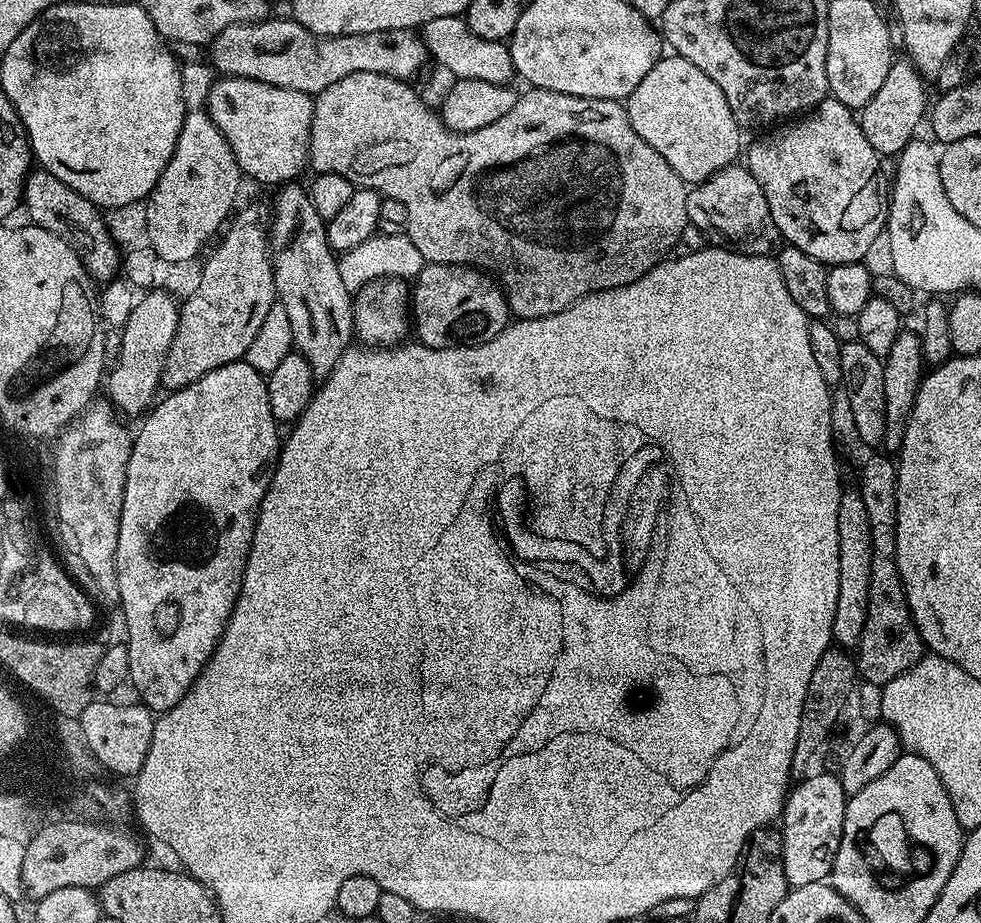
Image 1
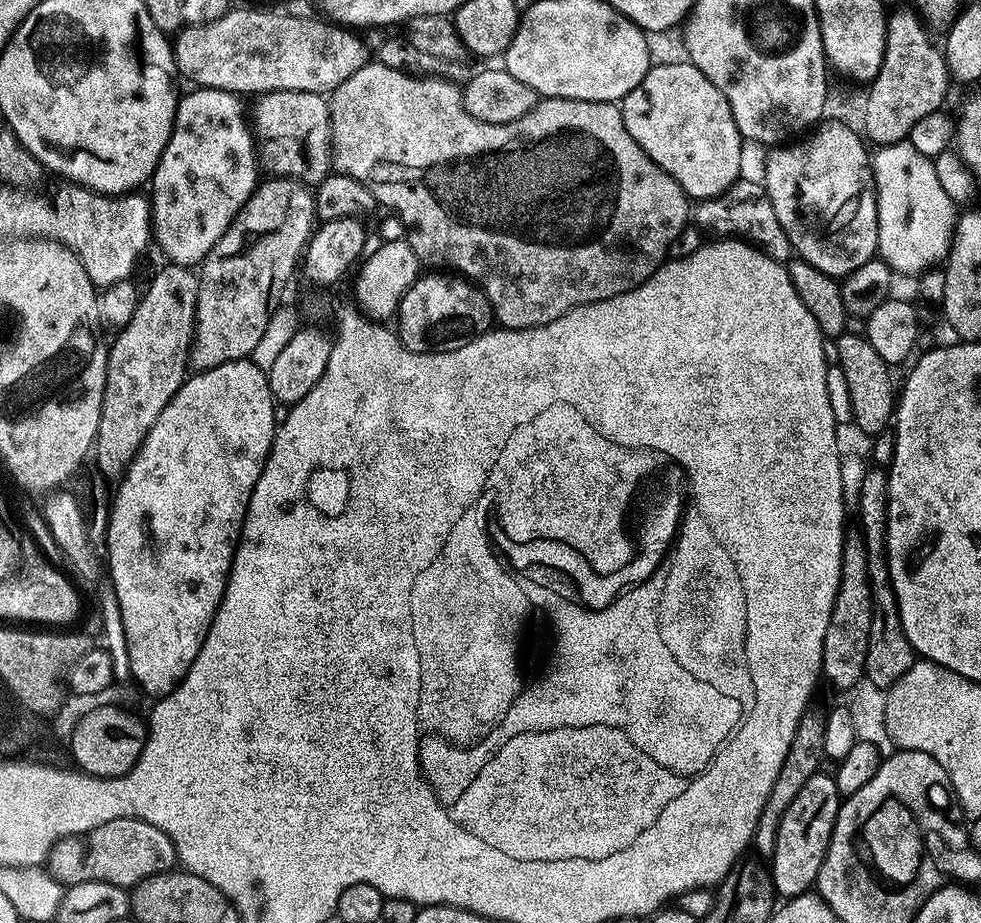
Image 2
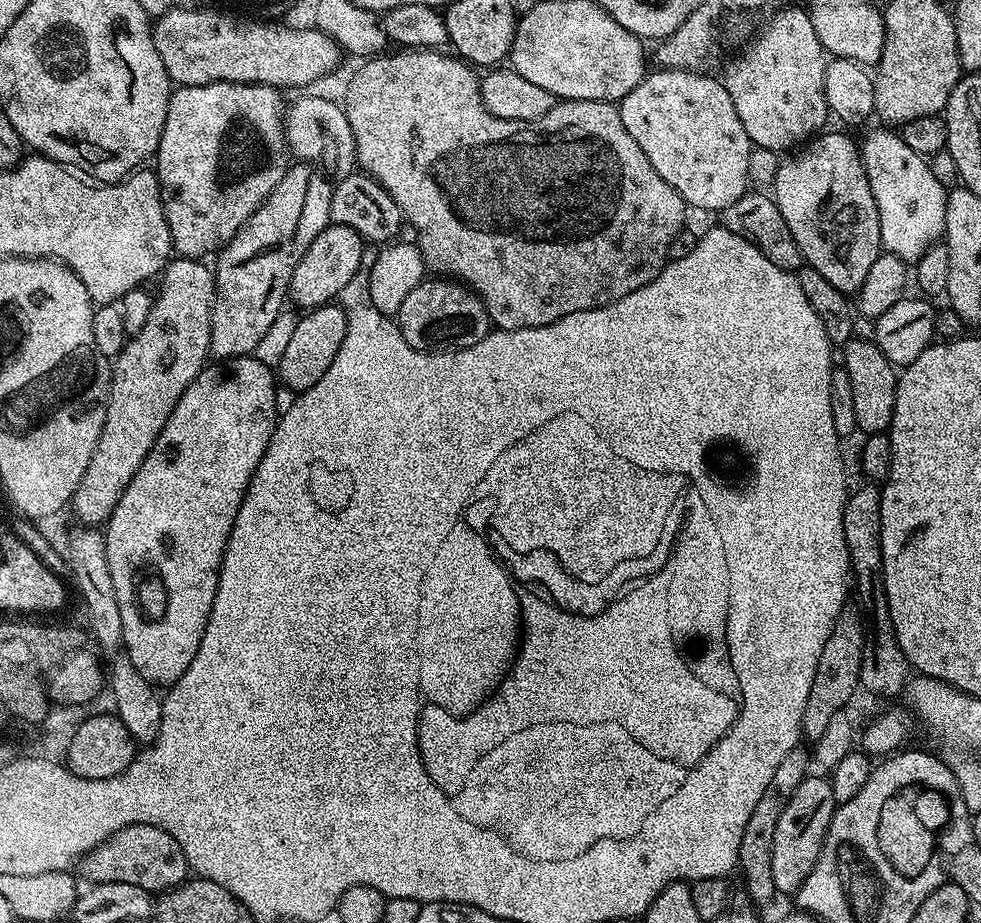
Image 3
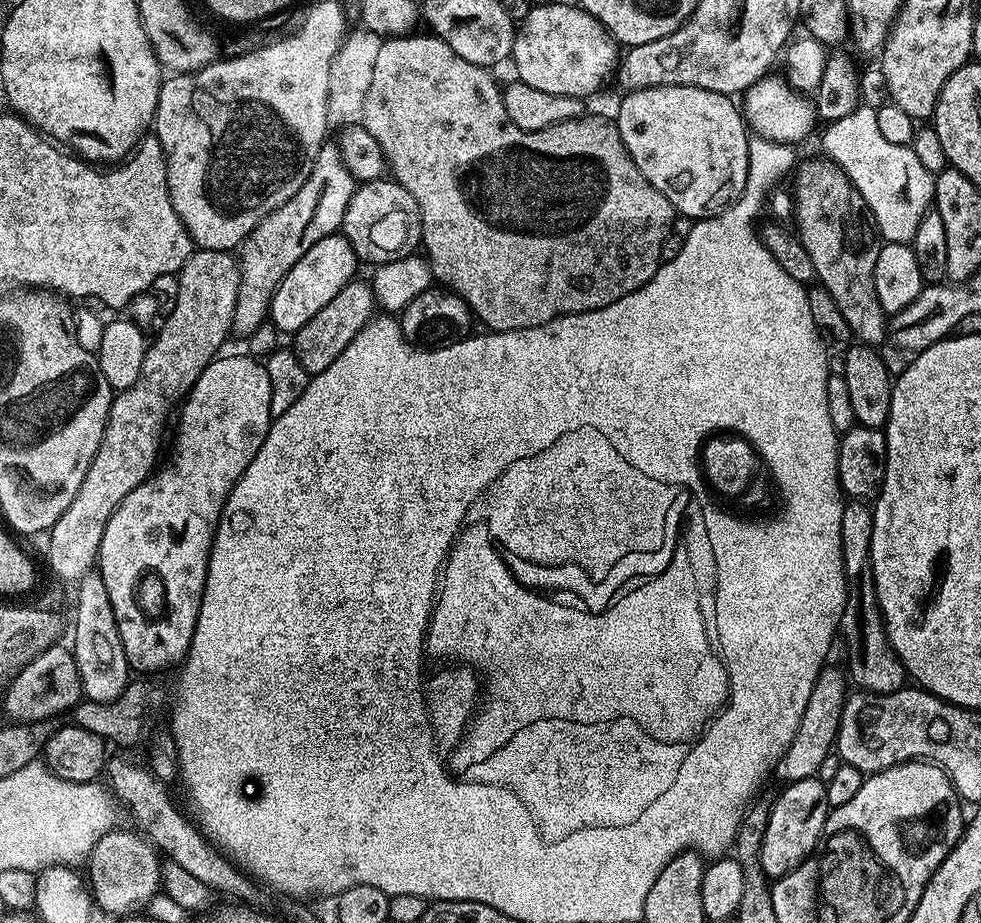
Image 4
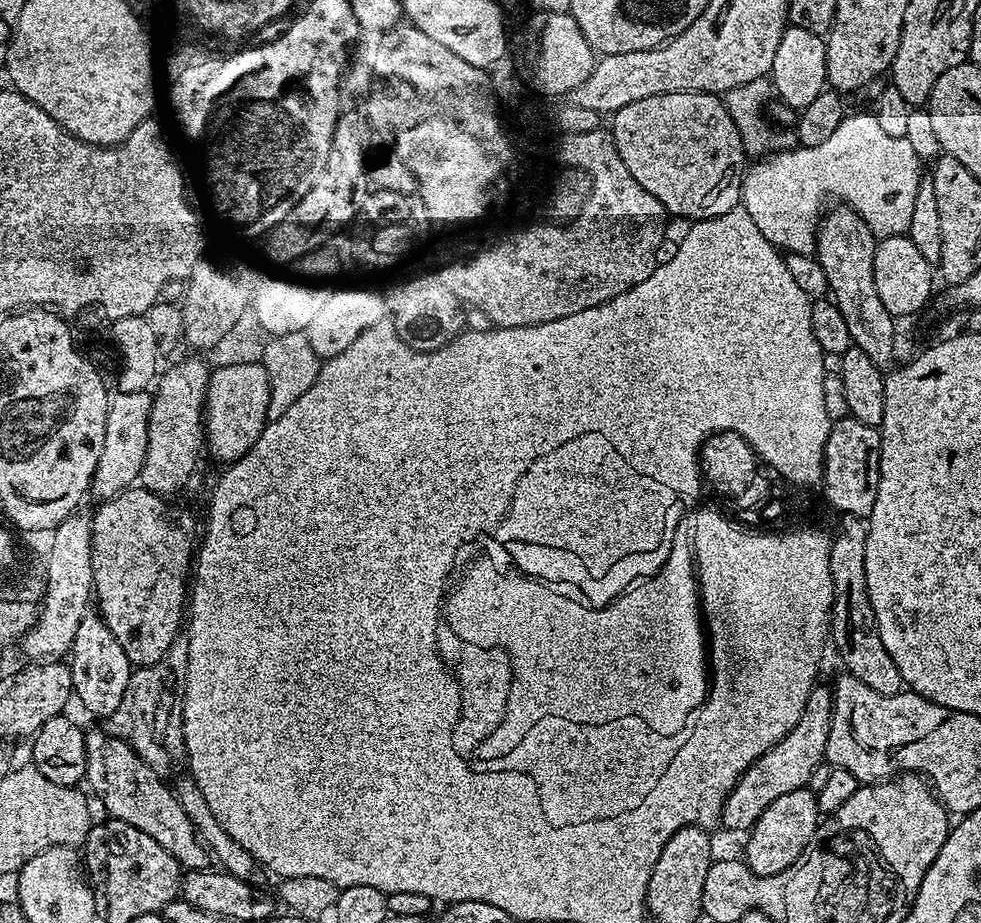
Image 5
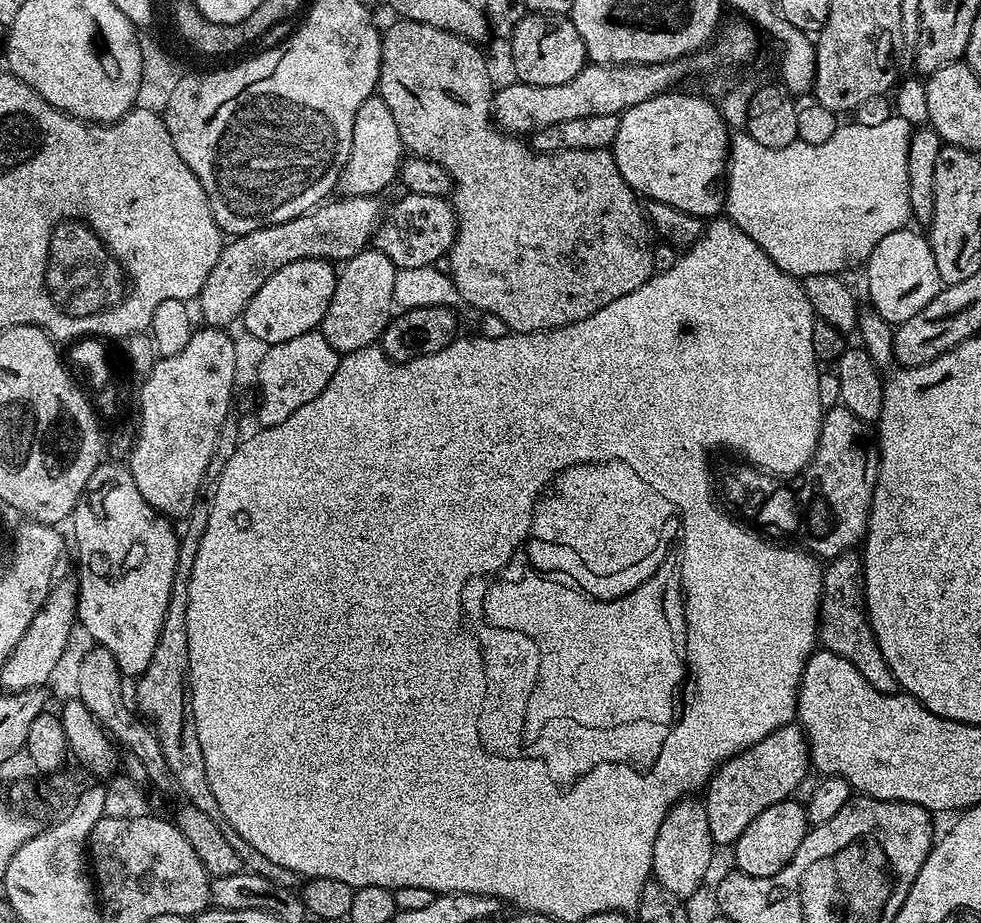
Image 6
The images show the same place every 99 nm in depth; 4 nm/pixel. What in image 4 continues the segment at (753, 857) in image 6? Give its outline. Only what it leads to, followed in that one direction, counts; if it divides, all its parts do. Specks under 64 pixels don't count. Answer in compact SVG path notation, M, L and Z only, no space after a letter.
M823 779L794 780L788 789L772 800L768 815L766 838L762 846L762 870L770 878L788 876L802 861L817 851L824 834L824 823L829 814L828 790Z

